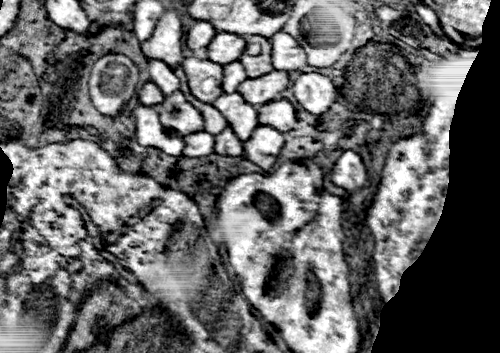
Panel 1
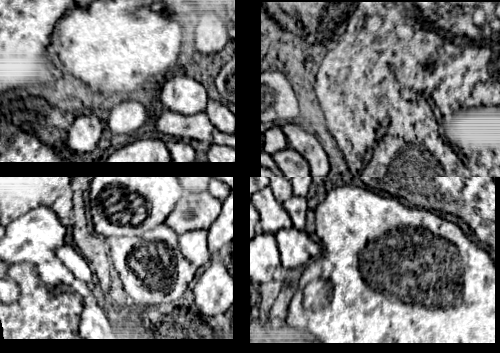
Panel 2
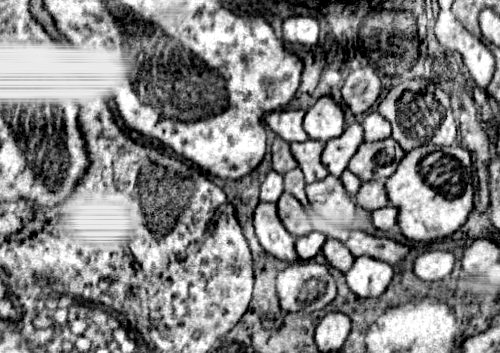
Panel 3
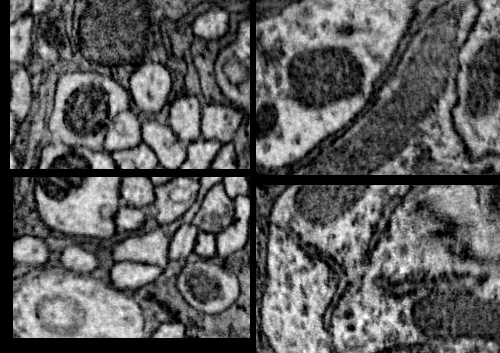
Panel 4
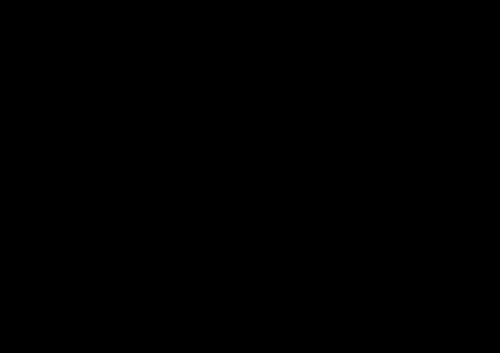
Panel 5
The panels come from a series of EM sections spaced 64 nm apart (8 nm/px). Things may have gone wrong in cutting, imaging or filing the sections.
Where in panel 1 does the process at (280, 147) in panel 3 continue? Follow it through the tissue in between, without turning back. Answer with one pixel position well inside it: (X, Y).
(226, 143)

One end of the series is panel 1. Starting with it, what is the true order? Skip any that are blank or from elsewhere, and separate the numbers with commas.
1, 4, 2, 3

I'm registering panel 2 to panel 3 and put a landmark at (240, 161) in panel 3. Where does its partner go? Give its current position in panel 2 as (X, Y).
(335, 202)

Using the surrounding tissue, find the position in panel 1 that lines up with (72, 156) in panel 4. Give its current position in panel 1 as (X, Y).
(287, 4)

